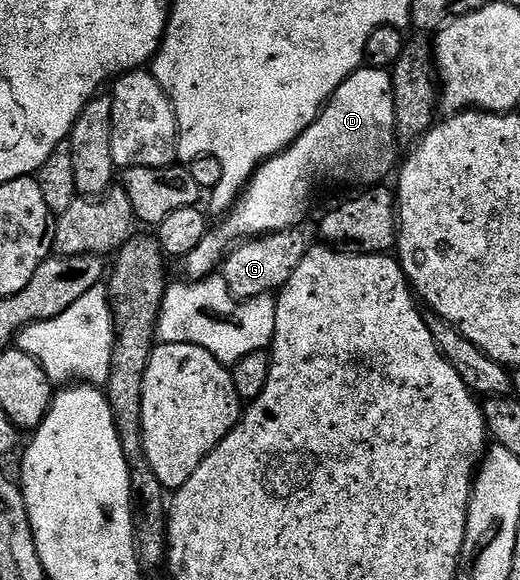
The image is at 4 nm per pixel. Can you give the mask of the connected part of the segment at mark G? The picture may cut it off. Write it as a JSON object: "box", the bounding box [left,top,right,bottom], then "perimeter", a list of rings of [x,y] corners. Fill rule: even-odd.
{"box":[221,229,309,301],"perimeter":[[[299,229],[278,231],[272,235],[248,239],[232,247],[221,264],[221,274],[225,285],[229,285],[229,293],[233,293],[240,301],[278,293],[289,277],[293,277],[297,265],[301,265],[301,257],[305,257],[307,252],[309,240],[301,232]]]}

